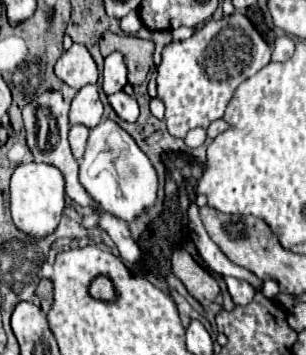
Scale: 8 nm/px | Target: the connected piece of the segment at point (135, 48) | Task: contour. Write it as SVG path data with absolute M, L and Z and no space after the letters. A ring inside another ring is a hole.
M106 31L100 39L100 51L104 57L108 57L112 51L118 51L124 55L130 85L144 83L148 71L154 67L154 61L152 61L154 43L138 39L134 35L116 35L112 31Z

